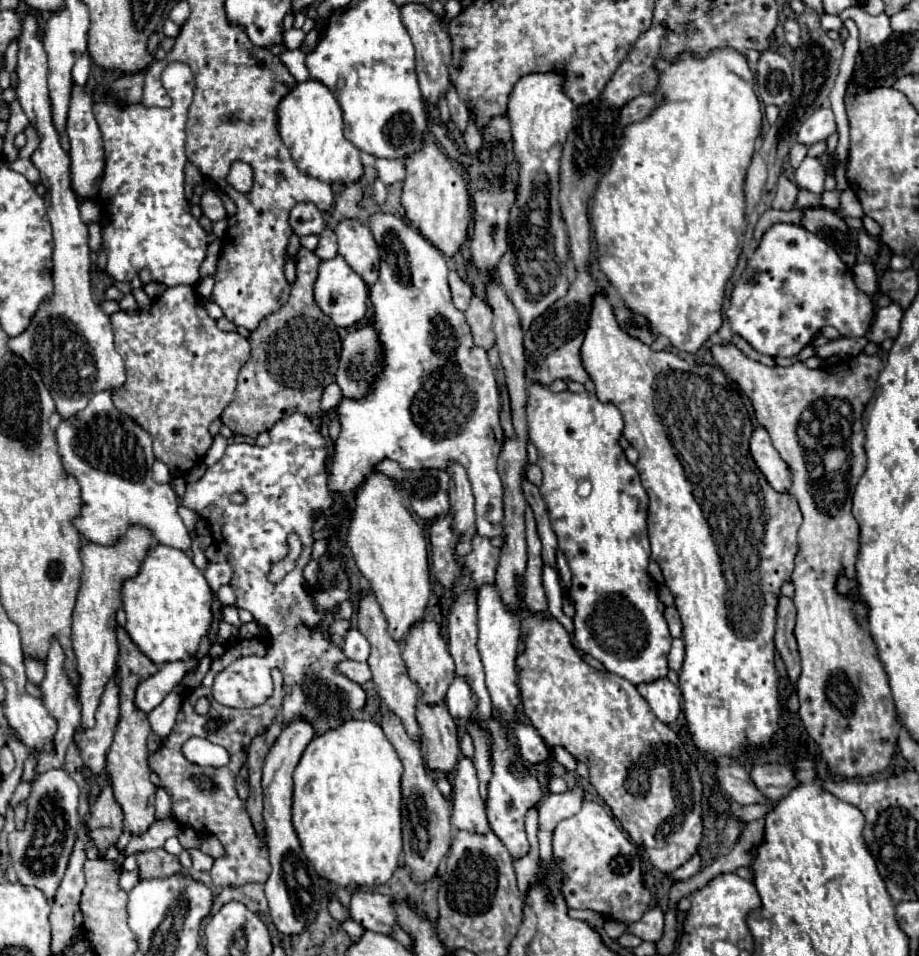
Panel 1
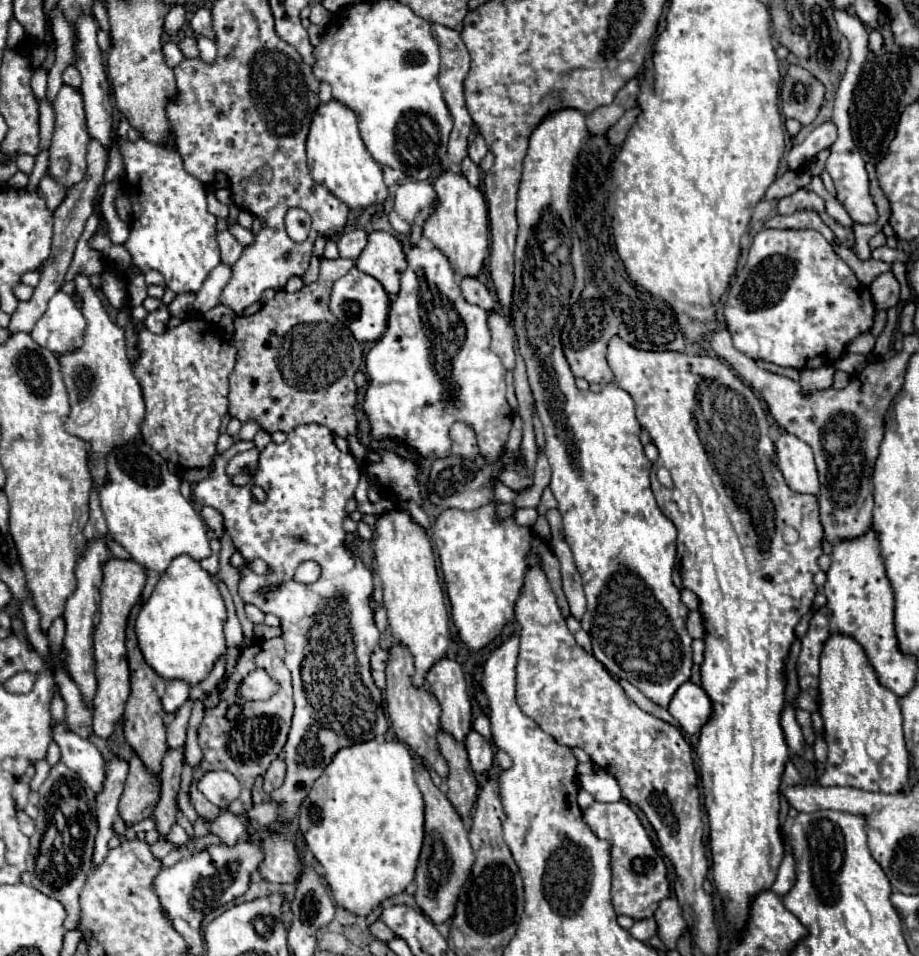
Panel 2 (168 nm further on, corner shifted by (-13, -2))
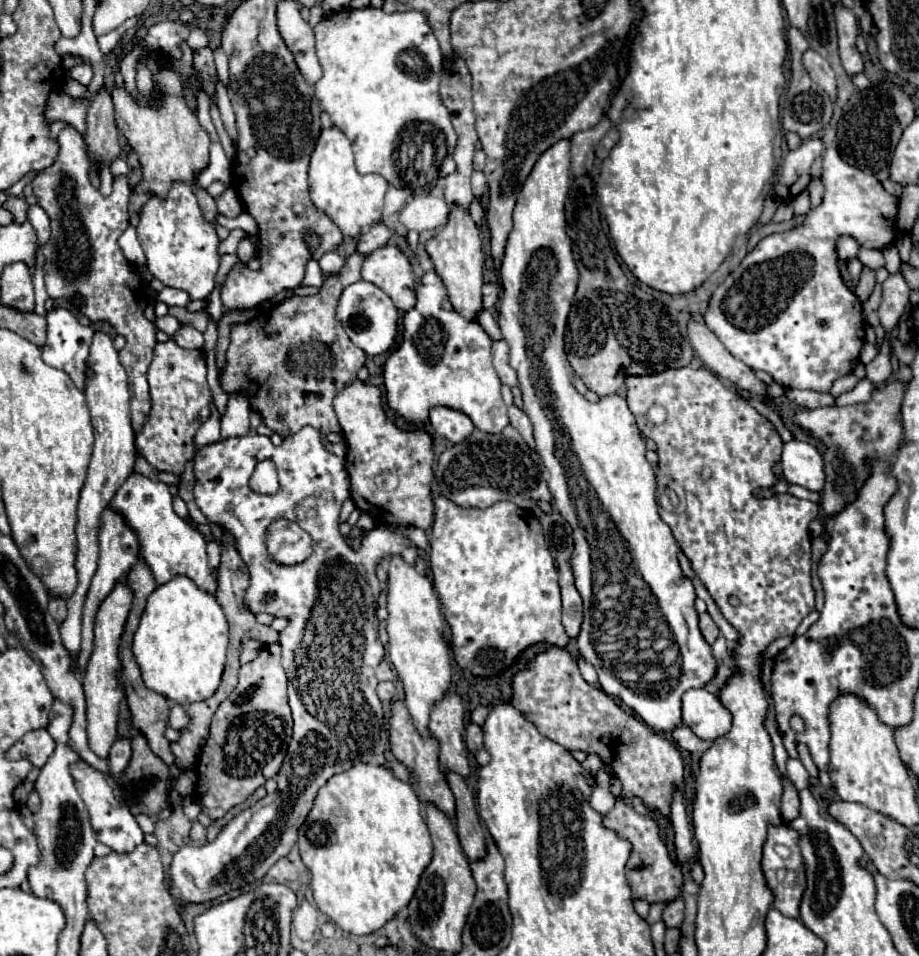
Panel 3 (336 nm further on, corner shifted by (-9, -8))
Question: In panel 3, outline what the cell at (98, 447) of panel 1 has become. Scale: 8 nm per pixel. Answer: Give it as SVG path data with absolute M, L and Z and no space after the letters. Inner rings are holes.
M134 472L116 492L112 502L108 504L112 512L118 512L128 528L138 538L140 558L146 562L150 572L154 574L156 584L164 584L170 576L190 576L194 584L206 588L206 592L214 594L218 582L210 576L210 566L206 558L206 540L204 536L184 518L180 518L172 508L172 494L168 484L160 480L152 480L140 472Z

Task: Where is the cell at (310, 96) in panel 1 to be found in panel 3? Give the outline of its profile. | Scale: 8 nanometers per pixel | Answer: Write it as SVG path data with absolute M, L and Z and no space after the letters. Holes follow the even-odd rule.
M336 126L322 128L316 140L316 146L310 158L308 184L310 184L312 202L322 212L326 212L346 236L356 236L382 218L382 206L384 206L384 194L386 194L388 182L378 174L360 174L356 170L352 142Z

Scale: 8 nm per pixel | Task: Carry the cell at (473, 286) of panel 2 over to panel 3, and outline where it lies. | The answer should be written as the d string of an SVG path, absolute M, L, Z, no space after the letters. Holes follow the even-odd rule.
M484 284L482 288L482 306L484 308L494 308L494 304L498 302L498 286L496 284Z

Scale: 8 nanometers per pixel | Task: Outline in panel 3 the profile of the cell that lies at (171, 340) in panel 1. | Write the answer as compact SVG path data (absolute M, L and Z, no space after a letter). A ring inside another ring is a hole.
M168 340L156 344L154 360L148 368L150 384L150 414L140 432L136 434L136 448L156 470L182 474L186 462L196 454L194 434L210 418L210 406L214 402L208 380L206 362L200 350L186 350Z

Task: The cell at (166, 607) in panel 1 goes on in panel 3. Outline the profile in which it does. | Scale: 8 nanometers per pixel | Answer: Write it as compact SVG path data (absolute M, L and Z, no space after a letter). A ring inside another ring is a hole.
M174 576L148 596L132 652L150 690L178 704L190 704L216 692L226 664L226 648L228 622L214 594L198 588L186 576Z

